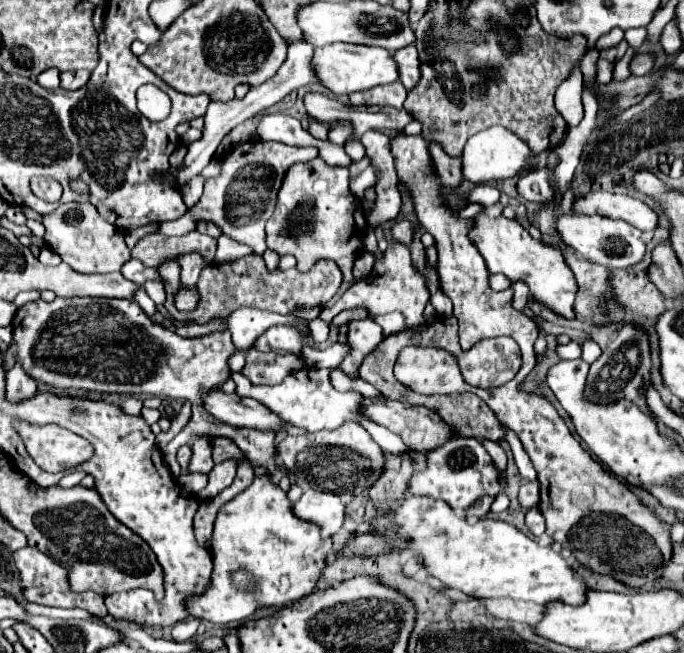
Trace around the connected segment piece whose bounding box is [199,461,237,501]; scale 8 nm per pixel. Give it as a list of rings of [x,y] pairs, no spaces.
[[[225,461],[225,463],[219,463],[213,467],[213,471],[209,473],[209,483],[207,487],[199,493],[199,499],[211,499],[215,497],[217,493],[221,493],[225,487],[229,487],[235,479],[235,471],[237,471],[237,465],[235,461]]]

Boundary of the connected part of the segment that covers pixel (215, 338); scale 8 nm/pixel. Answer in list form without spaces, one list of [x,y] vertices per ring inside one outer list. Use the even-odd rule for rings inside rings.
[[[57,297],[51,303],[43,299],[29,301],[17,309],[11,325],[13,339],[3,353],[5,371],[19,361],[29,377],[59,389],[131,395],[147,393],[169,399],[189,399],[193,405],[193,418],[161,451],[163,463],[169,467],[169,473],[175,479],[181,475],[181,467],[175,461],[177,449],[193,443],[201,435],[233,439],[255,467],[267,469],[267,477],[275,485],[279,485],[283,477],[291,475],[287,467],[275,461],[275,433],[225,425],[203,407],[203,395],[213,387],[219,387],[229,377],[227,359],[235,351],[229,331],[183,339],[163,325],[151,321],[135,301],[105,297]]]

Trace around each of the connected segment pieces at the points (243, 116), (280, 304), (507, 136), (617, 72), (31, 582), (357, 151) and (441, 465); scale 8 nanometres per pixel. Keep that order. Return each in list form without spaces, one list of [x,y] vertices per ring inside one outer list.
[[[291,41],[291,43],[289,43],[289,51],[287,51],[287,61],[285,61],[283,67],[277,71],[275,77],[271,77],[269,81],[265,81],[265,83],[259,85],[259,87],[251,87],[249,93],[247,93],[243,99],[233,97],[233,99],[229,99],[227,103],[209,103],[207,113],[205,113],[203,137],[201,137],[199,141],[195,141],[195,143],[189,145],[189,153],[187,153],[187,157],[185,157],[183,167],[181,167],[181,169],[169,169],[169,173],[165,175],[165,179],[167,179],[171,185],[175,183],[175,177],[177,177],[177,185],[189,183],[195,175],[199,175],[199,173],[203,171],[203,167],[209,165],[209,161],[213,159],[215,149],[219,147],[221,139],[223,139],[235,125],[247,121],[247,119],[253,117],[253,115],[263,113],[265,109],[269,109],[271,105],[275,105],[277,101],[281,101],[285,95],[289,95],[291,91],[295,91],[295,89],[299,89],[299,87],[305,87],[305,85],[309,85],[309,83],[317,83],[319,79],[317,79],[317,75],[315,75],[313,59],[311,59],[313,51],[315,51],[315,47],[307,45],[305,41]]]
[[[247,255],[231,263],[213,263],[203,269],[199,281],[197,281],[197,291],[199,291],[199,303],[197,309],[191,313],[181,313],[175,307],[175,295],[181,287],[179,283],[179,265],[177,263],[163,263],[159,267],[161,277],[165,279],[165,291],[167,291],[167,303],[165,307],[177,321],[191,321],[191,323],[209,323],[213,319],[227,321],[227,317],[239,309],[239,307],[255,307],[255,309],[265,309],[265,311],[275,311],[281,315],[291,313],[297,305],[311,305],[311,307],[325,307],[325,303],[337,293],[343,275],[337,267],[337,263],[329,259],[319,259],[311,271],[301,273],[297,269],[289,271],[269,271],[265,267],[263,257],[259,255]]]
[[[489,127],[477,135],[473,135],[463,151],[463,177],[481,185],[487,181],[501,181],[501,179],[509,179],[509,177],[517,177],[521,175],[525,169],[529,171],[539,171],[547,165],[547,155],[549,151],[541,153],[541,155],[533,155],[531,149],[527,147],[527,143],[519,137],[515,137],[511,131],[507,131],[505,127]]]
[[[629,49],[625,53],[625,57],[615,63],[615,69],[613,69],[613,79],[615,81],[623,81],[623,79],[627,79],[631,75],[631,71],[629,71],[629,61],[631,59],[633,59],[633,49]]]
[[[23,547],[13,553],[15,565],[19,570],[19,580],[25,599],[32,603],[43,604],[53,607],[81,607],[93,615],[107,615],[103,597],[97,593],[71,593],[67,583],[67,569],[55,563],[51,557],[39,553],[33,547]]]
[[[347,141],[344,150],[353,161],[359,161],[365,157],[365,149],[360,141]]]
[[[473,437],[451,439],[443,447],[429,451],[427,457],[429,457],[429,467],[421,473],[415,473],[409,483],[409,491],[413,495],[429,495],[447,501],[453,509],[467,509],[479,497],[483,495],[495,497],[501,491],[497,481],[499,477],[497,467],[493,465],[485,447]]]

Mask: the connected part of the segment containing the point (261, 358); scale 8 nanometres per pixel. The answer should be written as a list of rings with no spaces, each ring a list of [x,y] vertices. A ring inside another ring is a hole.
[[[247,349],[245,353],[247,357],[241,373],[255,385],[277,385],[291,371],[297,371],[303,365],[301,359],[293,353],[275,355],[275,353],[255,351],[255,349]]]

